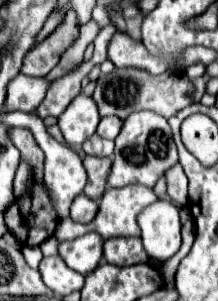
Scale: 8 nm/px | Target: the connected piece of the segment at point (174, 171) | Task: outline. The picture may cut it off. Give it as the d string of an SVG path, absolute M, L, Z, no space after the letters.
M180 164L172 166L172 168L165 173L165 177L167 180L168 196L170 196L174 202L178 202L180 206L184 206L184 204L188 202L188 178L184 174L182 166L180 166Z

